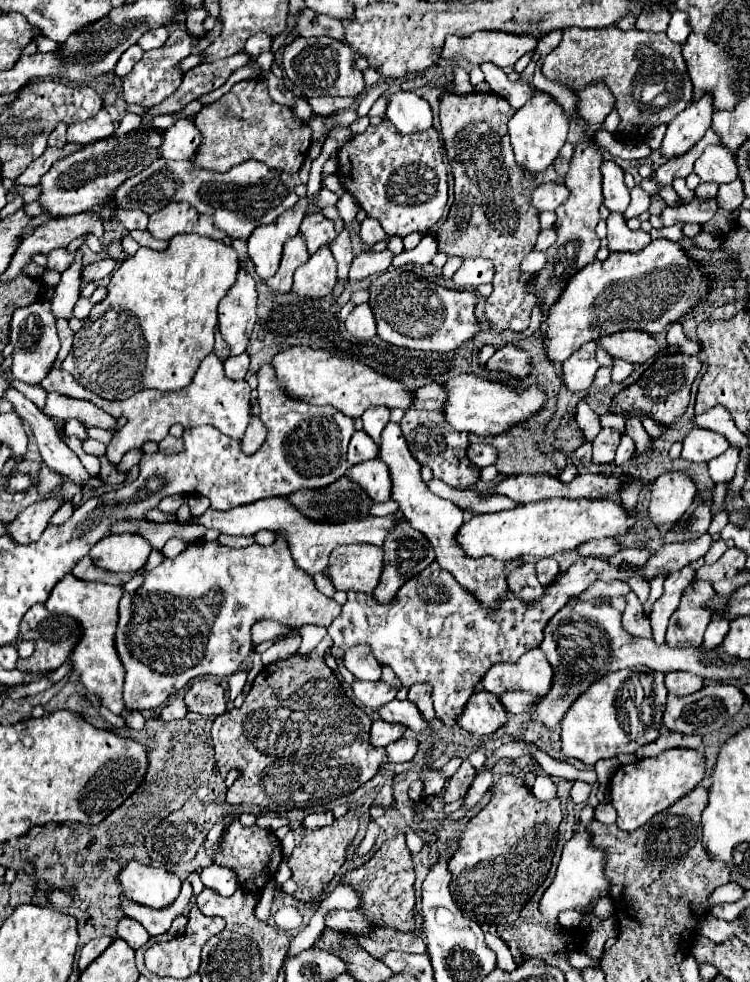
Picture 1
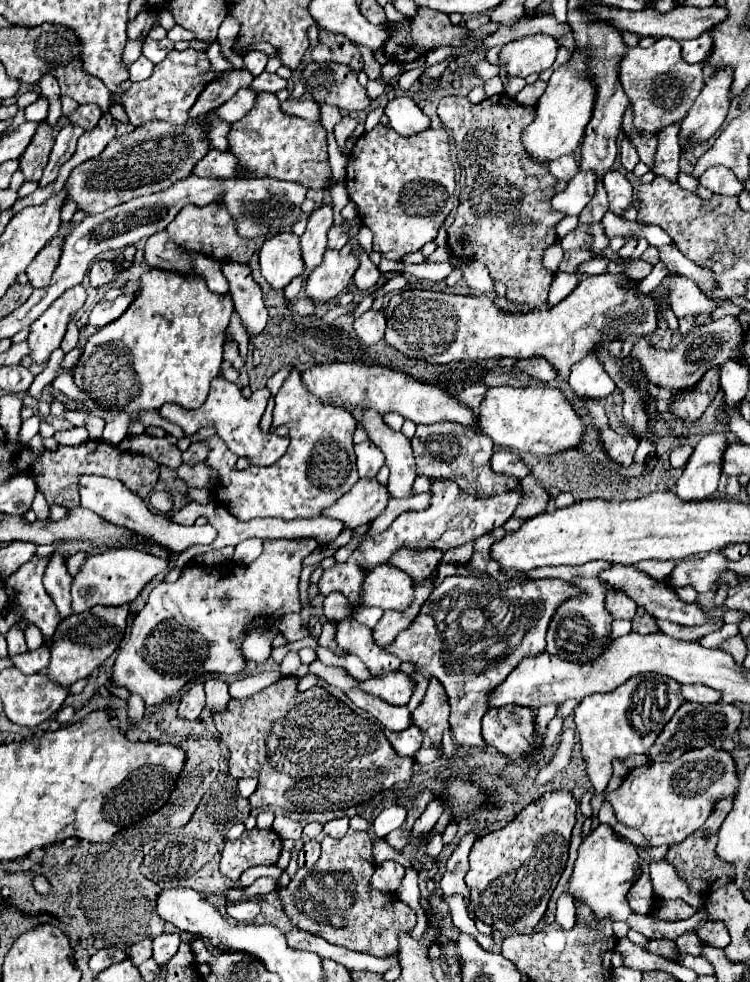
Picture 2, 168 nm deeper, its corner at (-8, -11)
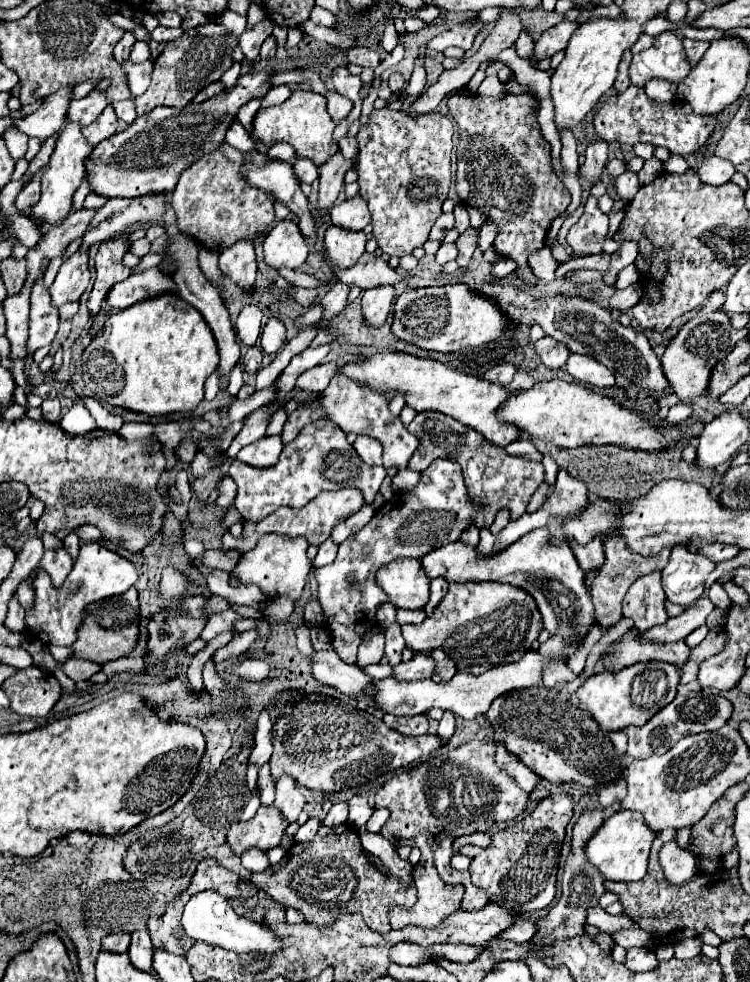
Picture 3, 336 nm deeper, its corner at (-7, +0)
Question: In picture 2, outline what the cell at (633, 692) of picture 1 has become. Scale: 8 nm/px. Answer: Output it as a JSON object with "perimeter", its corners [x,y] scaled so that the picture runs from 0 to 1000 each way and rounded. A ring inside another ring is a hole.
{"perimeter":[[[852,686],[812,707],[783,709],[769,719],[767,737],[775,749],[777,774],[796,809],[801,809],[815,794],[815,776],[820,772],[833,774],[844,768],[860,768],[876,752],[876,745],[881,745],[908,717],[908,697],[876,686]]]}

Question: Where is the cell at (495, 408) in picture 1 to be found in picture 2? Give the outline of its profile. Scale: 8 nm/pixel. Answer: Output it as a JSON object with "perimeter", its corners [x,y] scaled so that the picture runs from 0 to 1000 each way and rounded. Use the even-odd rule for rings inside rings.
{"perimeter":[[[655,395],[641,409],[636,426],[636,436],[660,450],[660,456],[676,456],[684,460],[735,464],[769,456],[780,444],[780,432],[775,430],[775,424],[745,395]]]}

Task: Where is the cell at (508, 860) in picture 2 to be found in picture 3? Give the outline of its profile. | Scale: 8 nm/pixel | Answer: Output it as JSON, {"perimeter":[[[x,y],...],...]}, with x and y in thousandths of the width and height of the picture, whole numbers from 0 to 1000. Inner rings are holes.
{"perimeter":[[[741,808],[731,810],[717,820],[685,838],[664,848],[656,848],[653,860],[635,863],[619,860],[616,871],[627,873],[629,899],[653,911],[656,920],[683,926],[683,930],[717,930],[733,922],[741,911],[741,889],[747,877],[747,865],[752,858],[752,844],[763,834],[763,810]]]}

